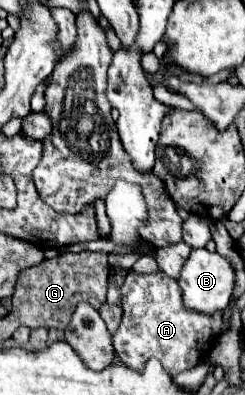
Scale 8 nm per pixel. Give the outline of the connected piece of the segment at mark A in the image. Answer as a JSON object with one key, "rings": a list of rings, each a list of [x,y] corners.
{"rings":[[[129,271],[121,287],[121,307],[123,319],[113,335],[113,345],[119,359],[131,369],[143,369],[151,357],[157,357],[171,375],[193,369],[207,355],[205,345],[217,341],[223,327],[223,311],[205,315],[187,309],[177,281],[163,271],[153,275]]]}

